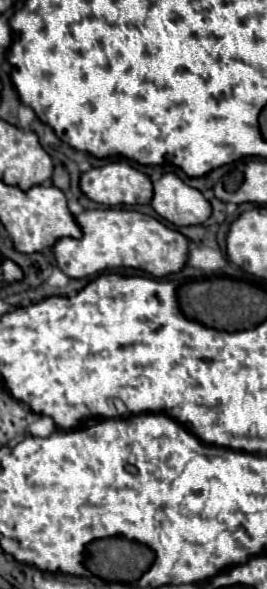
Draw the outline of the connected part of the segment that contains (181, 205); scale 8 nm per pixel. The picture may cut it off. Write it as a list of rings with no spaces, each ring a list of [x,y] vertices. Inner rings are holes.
[[[174,173],[162,175],[154,181],[152,209],[176,227],[200,225],[210,217],[210,203],[198,189],[188,187]]]

